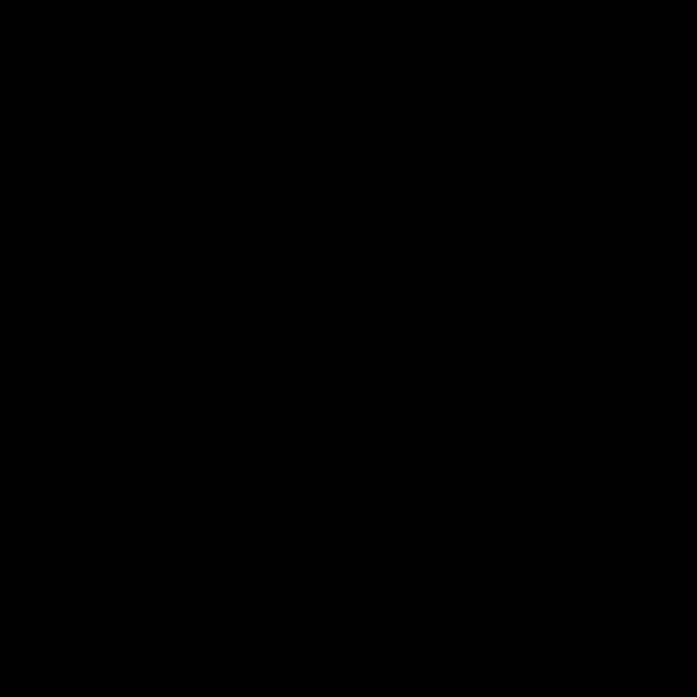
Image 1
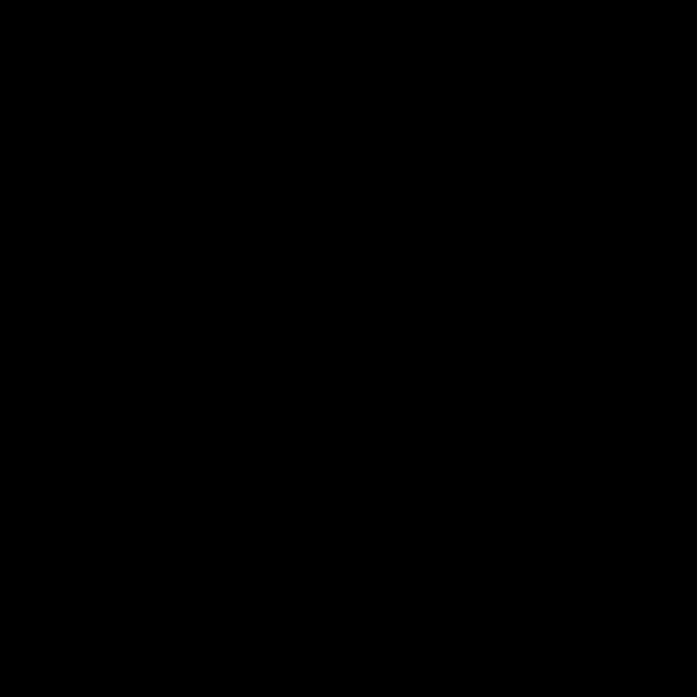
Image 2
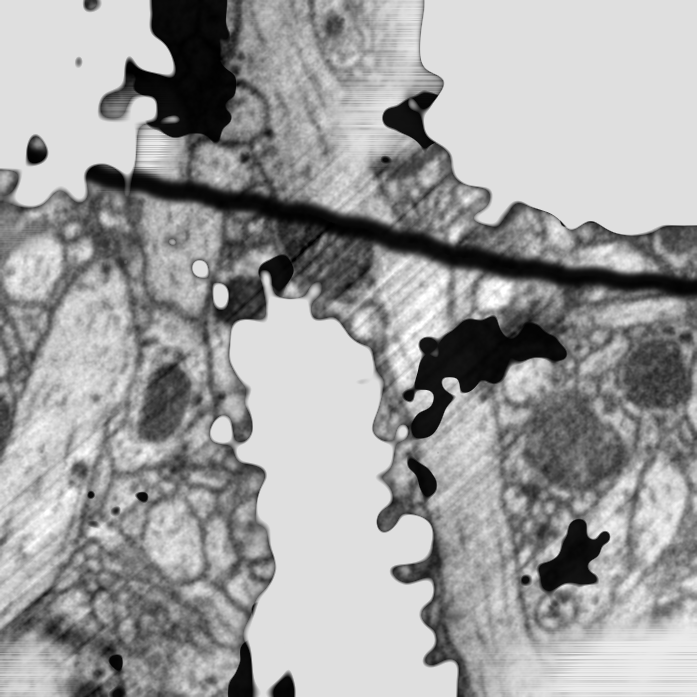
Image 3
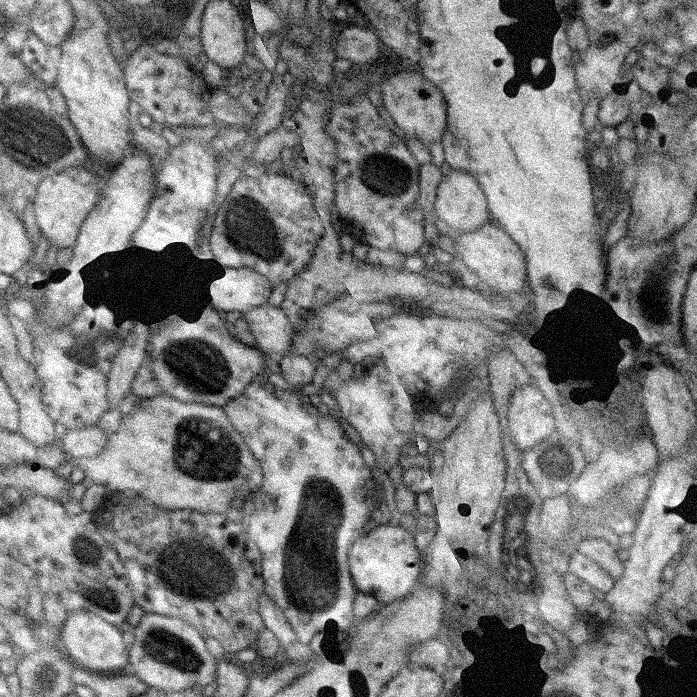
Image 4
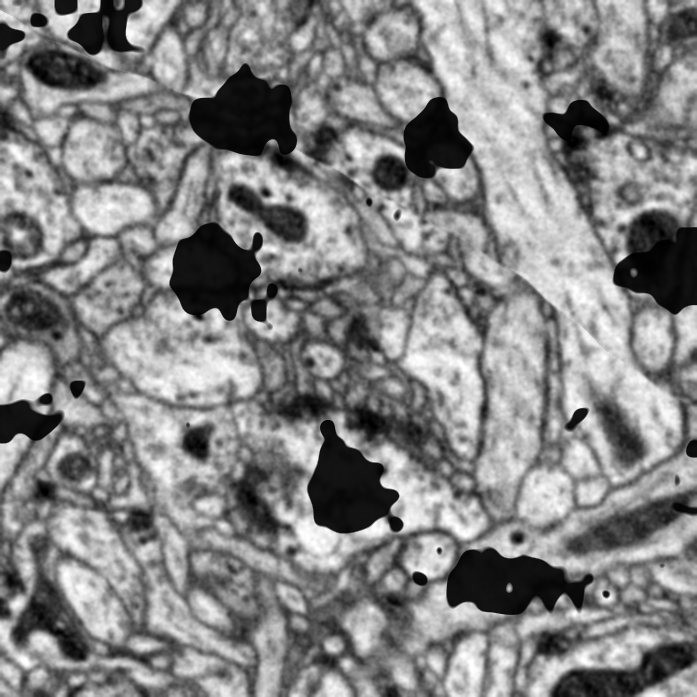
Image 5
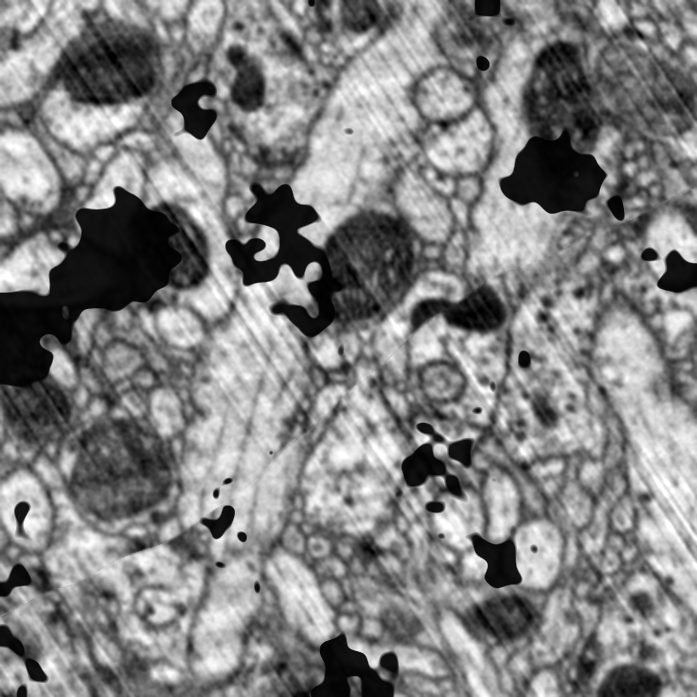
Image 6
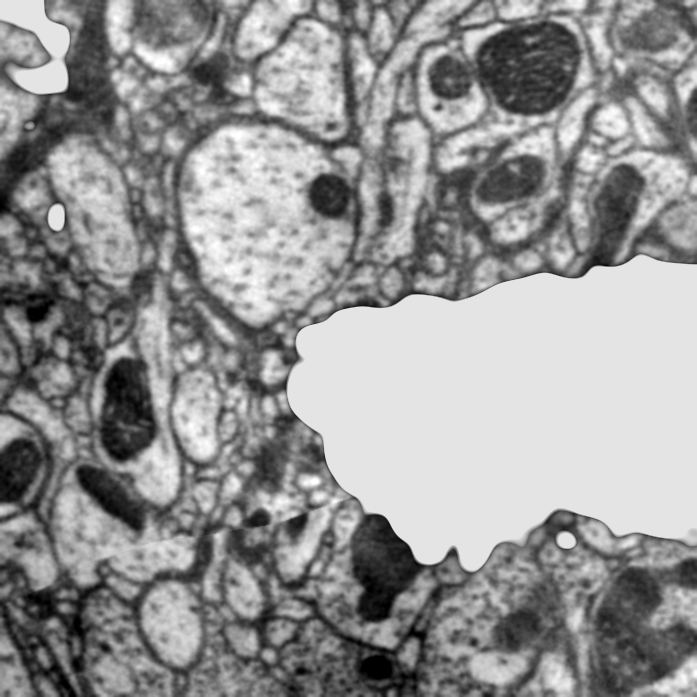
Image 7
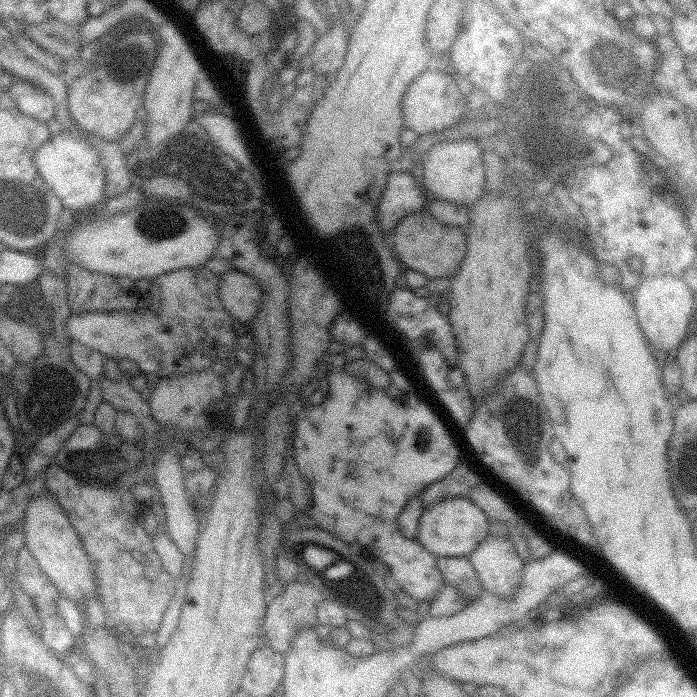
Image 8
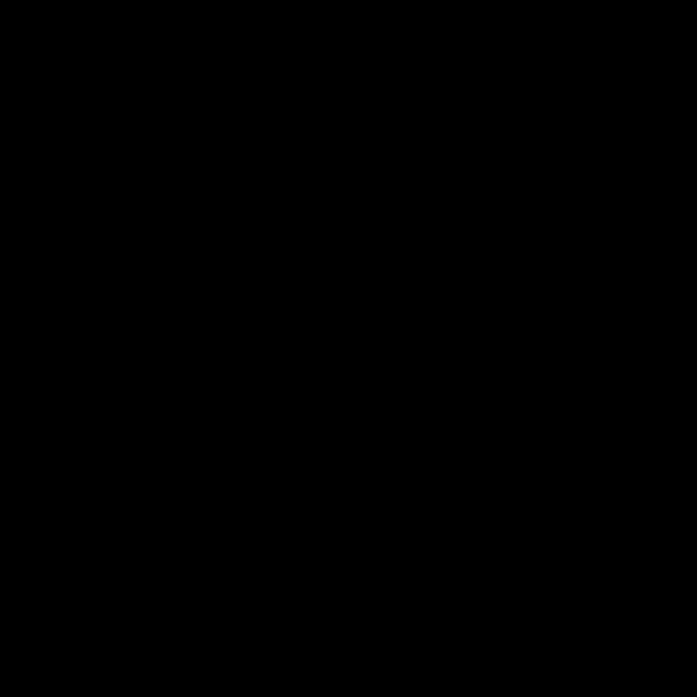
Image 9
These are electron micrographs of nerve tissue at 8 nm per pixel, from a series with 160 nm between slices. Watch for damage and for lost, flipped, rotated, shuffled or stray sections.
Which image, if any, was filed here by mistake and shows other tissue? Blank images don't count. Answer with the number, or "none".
7

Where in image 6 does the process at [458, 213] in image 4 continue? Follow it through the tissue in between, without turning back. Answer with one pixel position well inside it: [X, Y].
[462, 149]

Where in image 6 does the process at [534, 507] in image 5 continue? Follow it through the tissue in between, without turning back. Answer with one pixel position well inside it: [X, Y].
[532, 558]

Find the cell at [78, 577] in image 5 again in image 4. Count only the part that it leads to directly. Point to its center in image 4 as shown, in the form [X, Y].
[92, 645]

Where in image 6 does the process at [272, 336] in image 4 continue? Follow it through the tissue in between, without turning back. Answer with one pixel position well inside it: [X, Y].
[180, 327]

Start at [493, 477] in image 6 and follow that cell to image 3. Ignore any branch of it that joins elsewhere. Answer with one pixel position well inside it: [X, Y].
[221, 558]

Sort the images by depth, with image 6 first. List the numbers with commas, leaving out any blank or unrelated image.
6, 3, 8, 5, 4

